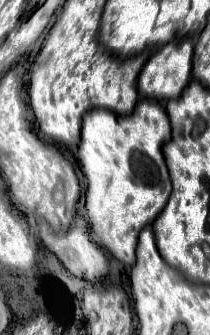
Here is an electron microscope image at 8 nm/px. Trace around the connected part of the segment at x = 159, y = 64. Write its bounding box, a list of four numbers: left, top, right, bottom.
[138,42,192,102]

